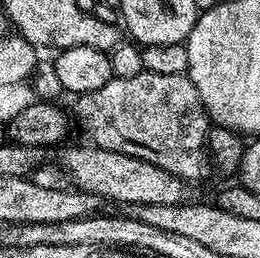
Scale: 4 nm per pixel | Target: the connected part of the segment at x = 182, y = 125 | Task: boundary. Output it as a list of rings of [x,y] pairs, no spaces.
[[[143,71],[135,74],[135,78],[114,78],[107,82],[107,86],[99,86],[99,90],[91,90],[90,92],[82,92],[76,97],[77,100],[71,107],[72,113],[75,115],[76,121],[81,122],[82,128],[89,136],[96,147],[106,148],[107,150],[115,150],[119,154],[127,154],[131,158],[139,158],[143,162],[151,162],[151,166],[159,166],[163,170],[167,170],[171,174],[181,177],[184,181],[191,182],[197,180],[201,176],[201,167],[207,164],[206,144],[209,138],[209,129],[211,121],[208,112],[206,112],[203,102],[199,98],[199,90],[195,90],[195,82],[191,82],[189,75],[180,76],[179,74],[155,74],[154,72]]]

